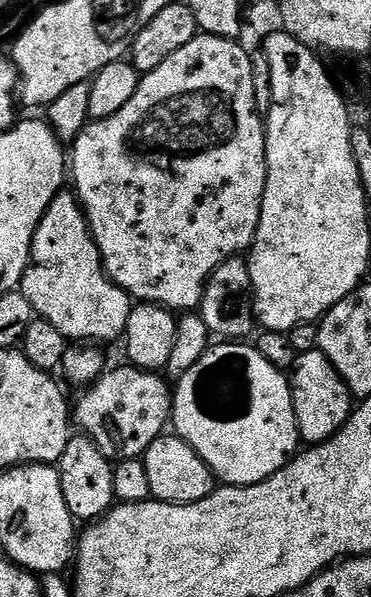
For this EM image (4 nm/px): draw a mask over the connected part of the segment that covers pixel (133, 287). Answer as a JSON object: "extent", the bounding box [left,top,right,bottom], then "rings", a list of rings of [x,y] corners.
{"extent":[73,34,266,314],"rings":[[[198,34],[184,46],[184,50],[176,50],[176,54],[172,54],[172,58],[167,58],[162,65],[156,66],[156,70],[145,73],[139,79],[136,94],[132,94],[132,99],[118,113],[107,120],[87,124],[86,129],[74,140],[73,191],[102,255],[102,267],[106,269],[106,275],[135,301],[159,304],[178,314],[189,313],[199,307],[205,286],[216,268],[225,260],[249,253],[250,245],[254,243],[262,213],[262,195],[266,189],[266,130],[263,113],[256,106],[256,94],[252,90],[250,57],[251,53],[242,49],[238,40]]]}

